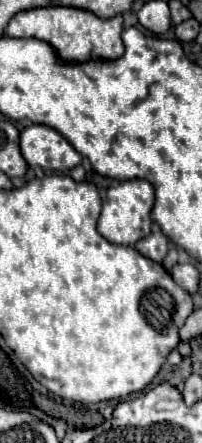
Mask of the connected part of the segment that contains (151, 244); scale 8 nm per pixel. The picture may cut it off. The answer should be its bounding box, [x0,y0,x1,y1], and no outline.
[135,229,169,261]

